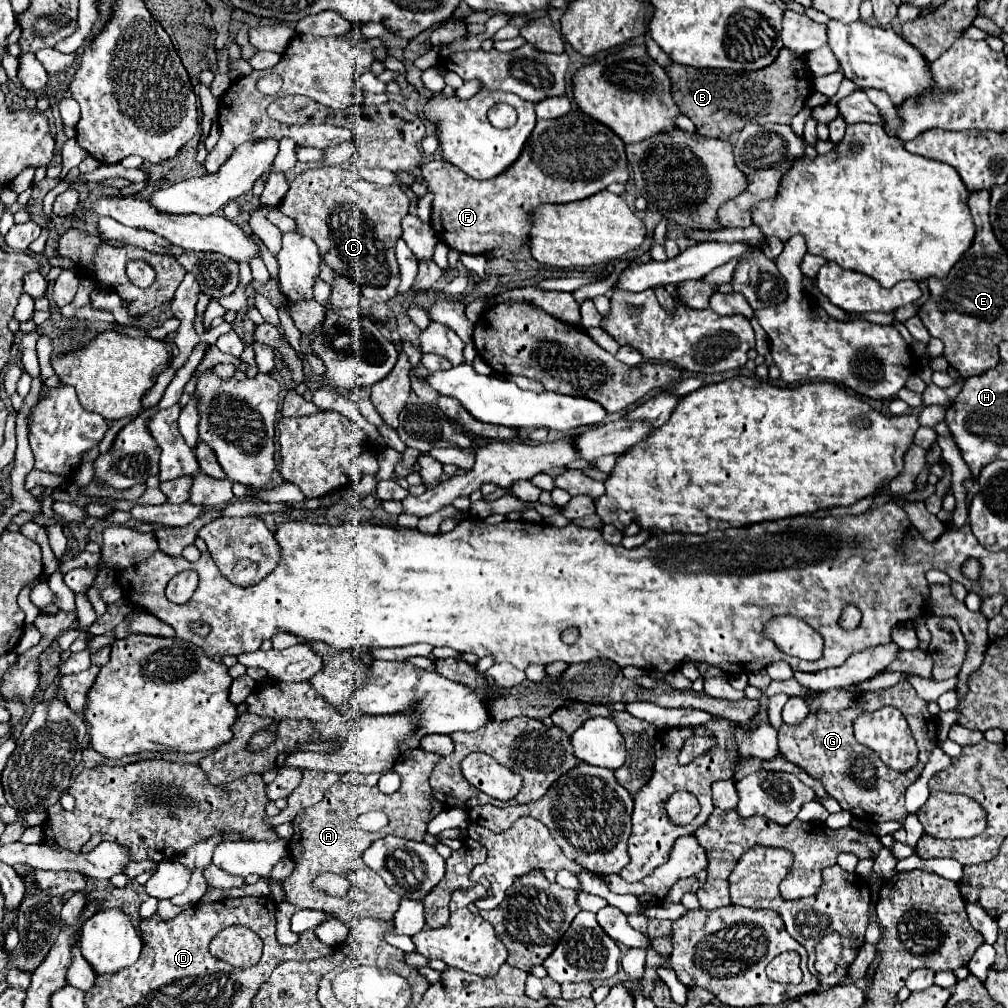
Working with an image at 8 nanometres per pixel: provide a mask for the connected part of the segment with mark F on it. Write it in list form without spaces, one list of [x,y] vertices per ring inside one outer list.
[[[571,111],[569,115],[561,119],[543,121],[539,119],[533,135],[529,137],[529,143],[525,143],[525,151],[521,153],[521,159],[505,171],[505,175],[497,175],[497,179],[487,181],[475,181],[467,173],[461,173],[459,167],[447,163],[447,161],[429,161],[421,165],[421,175],[427,187],[433,191],[433,213],[431,213],[431,225],[451,249],[457,249],[461,253],[489,253],[489,251],[519,251],[523,245],[529,243],[531,233],[531,217],[533,209],[545,203],[571,203],[579,201],[581,197],[591,197],[597,191],[607,189],[615,181],[627,181],[627,157],[625,157],[625,145],[623,141],[603,123],[591,119],[589,115],[581,111]]]

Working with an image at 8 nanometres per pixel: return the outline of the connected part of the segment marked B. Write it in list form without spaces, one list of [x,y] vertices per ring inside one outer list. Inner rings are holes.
[[[787,47],[781,49],[779,57],[769,67],[757,71],[737,73],[723,69],[695,69],[685,65],[671,65],[667,73],[673,79],[673,95],[677,99],[677,105],[681,107],[681,113],[697,125],[697,131],[701,131],[701,135],[713,139],[731,137],[733,133],[739,133],[747,123],[791,123],[791,119],[805,107],[815,85],[815,77],[807,67],[805,55],[795,57]]]

